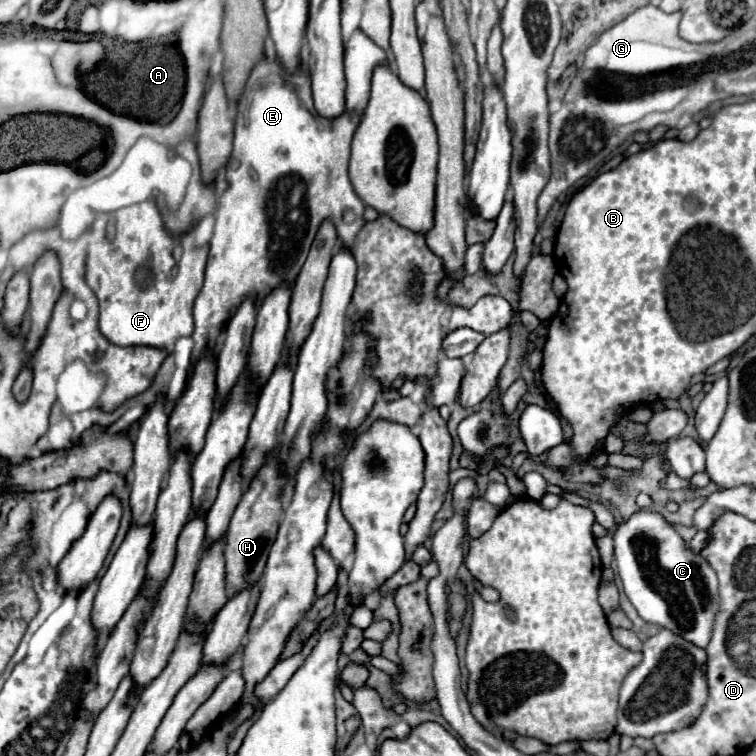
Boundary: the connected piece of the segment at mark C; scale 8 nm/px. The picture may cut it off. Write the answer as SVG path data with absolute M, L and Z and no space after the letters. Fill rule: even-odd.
M638 510L620 522L614 532L614 558L622 588L644 622L666 628L698 648L710 644L720 610L718 576L708 560L694 552L660 512Z

